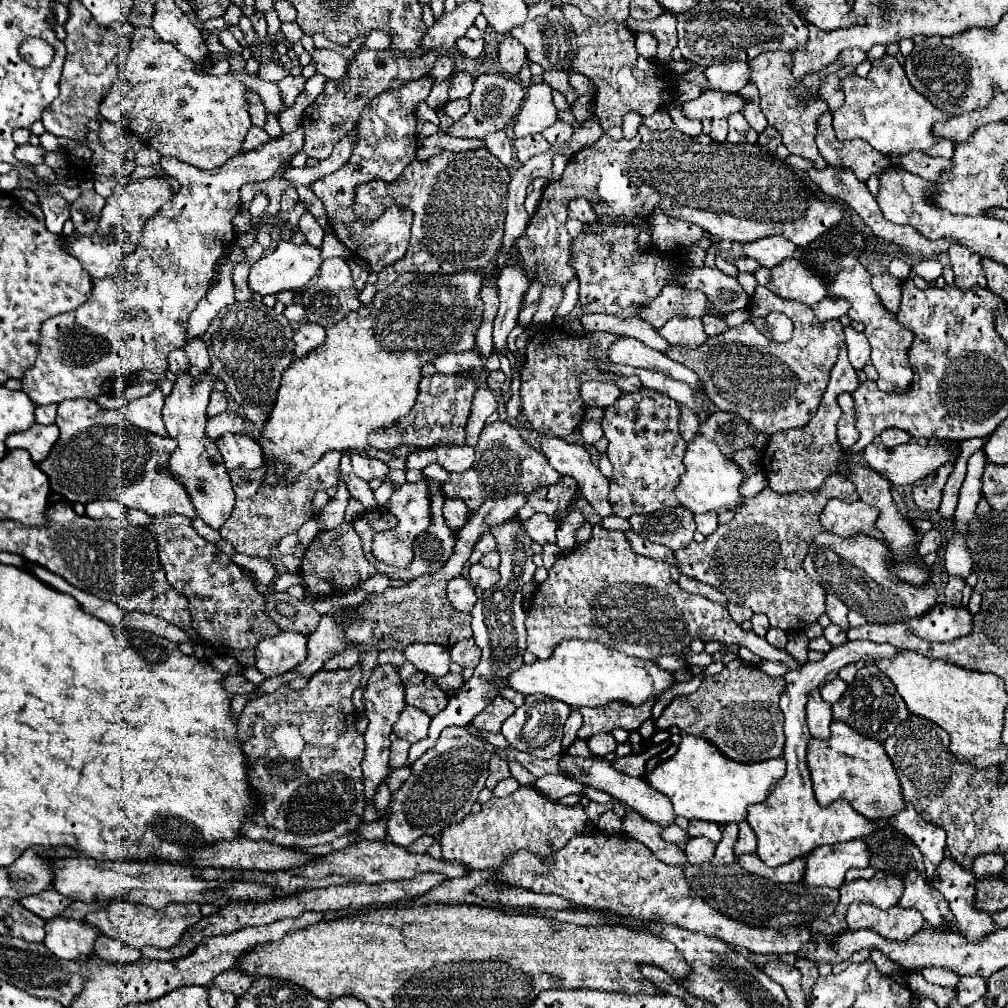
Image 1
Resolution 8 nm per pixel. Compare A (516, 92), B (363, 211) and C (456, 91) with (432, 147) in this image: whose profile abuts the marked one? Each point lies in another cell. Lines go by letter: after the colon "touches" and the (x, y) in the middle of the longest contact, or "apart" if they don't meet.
A: touches (462, 137)
B: touches (449, 150)
C: apart

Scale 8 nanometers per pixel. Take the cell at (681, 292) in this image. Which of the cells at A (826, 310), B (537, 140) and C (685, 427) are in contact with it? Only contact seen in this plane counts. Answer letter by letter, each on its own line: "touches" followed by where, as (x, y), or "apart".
A: apart
B: apart
C: apart

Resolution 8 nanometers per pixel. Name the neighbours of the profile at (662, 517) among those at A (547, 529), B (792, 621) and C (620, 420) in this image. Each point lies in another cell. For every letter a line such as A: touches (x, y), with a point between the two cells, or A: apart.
A: apart
B: touches (684, 546)
C: touches (653, 511)

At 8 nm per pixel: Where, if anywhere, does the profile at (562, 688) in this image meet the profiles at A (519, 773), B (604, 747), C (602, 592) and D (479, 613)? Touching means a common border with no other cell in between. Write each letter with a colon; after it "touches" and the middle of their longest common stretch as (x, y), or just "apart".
A: apart
B: apart
C: touches (597, 642)
D: touches (511, 672)

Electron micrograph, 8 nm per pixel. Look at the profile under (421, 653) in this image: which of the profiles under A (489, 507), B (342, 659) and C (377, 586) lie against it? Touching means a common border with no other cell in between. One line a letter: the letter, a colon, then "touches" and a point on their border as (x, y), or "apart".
A: touches (426, 643)
B: apart
C: apart

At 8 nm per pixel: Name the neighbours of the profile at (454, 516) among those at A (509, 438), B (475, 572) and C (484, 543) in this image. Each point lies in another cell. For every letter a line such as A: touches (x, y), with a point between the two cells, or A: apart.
A: touches (461, 500)
B: apart
C: apart

